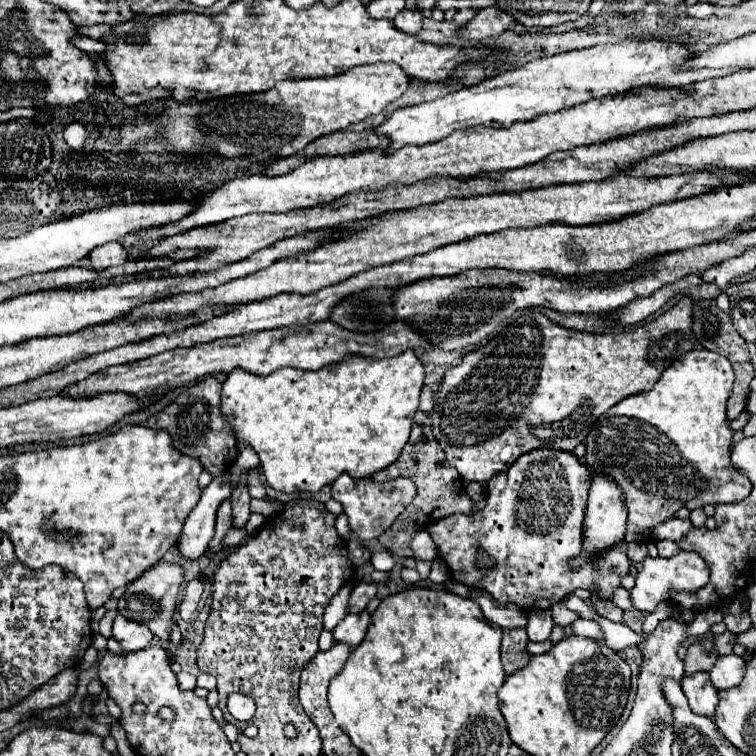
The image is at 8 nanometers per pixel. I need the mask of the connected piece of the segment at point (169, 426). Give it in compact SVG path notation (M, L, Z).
M215 375L205 377L195 385L187 387L183 393L179 393L177 399L169 403L163 411L153 413L149 417L149 427L167 429L175 449L179 449L185 455L197 457L213 477L219 477L221 473L225 473L235 463L235 457L237 457L235 433L231 431L231 427L227 427L227 421L223 419L223 413L219 407L221 387L223 387L223 381L219 381Z

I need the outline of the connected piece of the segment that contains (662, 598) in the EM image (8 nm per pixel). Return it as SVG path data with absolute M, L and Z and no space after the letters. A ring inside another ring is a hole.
M681 551L675 557L647 557L643 561L643 569L639 571L637 579L635 579L635 587L631 589L631 599L635 603L635 609L639 611L653 611L659 603L673 603L673 593L695 593L699 591L705 583L709 581L709 567L705 565L705 561L691 553L691 551Z

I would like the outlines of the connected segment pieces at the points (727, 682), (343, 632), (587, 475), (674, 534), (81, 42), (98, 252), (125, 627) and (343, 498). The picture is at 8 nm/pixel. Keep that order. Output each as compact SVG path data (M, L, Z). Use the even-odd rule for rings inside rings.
M723 655L709 671L711 681L717 689L729 689L741 683L745 673L745 661L739 655Z
M361 611L361 613L349 613L345 615L345 619L333 629L333 637L337 643L347 643L349 647L357 647L367 631L369 625L369 613Z
M539 449L521 455L503 475L495 475L491 483L487 483L487 505L481 511L471 515L449 515L435 521L429 527L429 533L437 545L439 557L451 569L455 581L487 591L499 603L515 603L517 607L531 609L549 609L555 603L563 601L575 589L587 589L597 593L599 597L613 599L613 591L621 587L621 577L629 573L629 557L627 557L627 541L609 547L607 551L589 559L581 569L567 569L567 559L579 557L583 551L583 515L587 511L587 495L591 485L591 471L581 463L571 451L555 451L555 449ZM483 551L485 555L495 559L495 565L489 569L481 569L477 565L477 555Z
M675 517L675 519L669 519L669 521L665 521L665 523L659 523L659 525L655 527L653 535L655 535L657 541L659 541L659 539L681 541L683 535L687 535L691 527L693 527L693 525L691 525L689 519L683 521L683 519L679 519L679 517Z
M75 37L73 39L75 47L79 47L85 53L95 53L101 55L105 51L105 43L101 39L89 39L89 37Z
M107 243L89 253L89 261L95 271L103 271L115 265L123 265L127 261L127 251L119 243Z
M117 613L115 621L113 621L113 639L121 645L121 649L125 653L129 653L129 651L145 649L151 643L153 633L145 625L123 619L123 615Z
M341 473L333 485L331 485L333 499L343 505L345 515L349 517L349 527L353 533L357 533L361 539L375 539L379 537L393 521L395 517L413 501L417 487L411 479L407 477L395 477L383 483L373 481L371 477L363 479L353 479L347 473Z

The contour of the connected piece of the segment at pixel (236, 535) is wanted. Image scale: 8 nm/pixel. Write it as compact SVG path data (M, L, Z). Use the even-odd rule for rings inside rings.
M231 529L229 533L227 533L227 541L225 541L225 547L237 547L243 539L247 537L247 531L245 529Z

